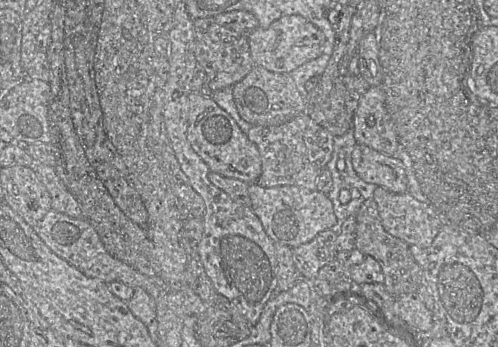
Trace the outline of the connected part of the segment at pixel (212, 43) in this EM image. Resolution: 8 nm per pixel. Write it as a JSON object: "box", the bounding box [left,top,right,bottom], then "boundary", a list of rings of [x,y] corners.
{"box":[193,18,255,90],"boundary":[[[214,18],[193,20],[193,56],[196,70],[208,81],[212,90],[233,88],[255,67],[246,40],[223,28]]]}

